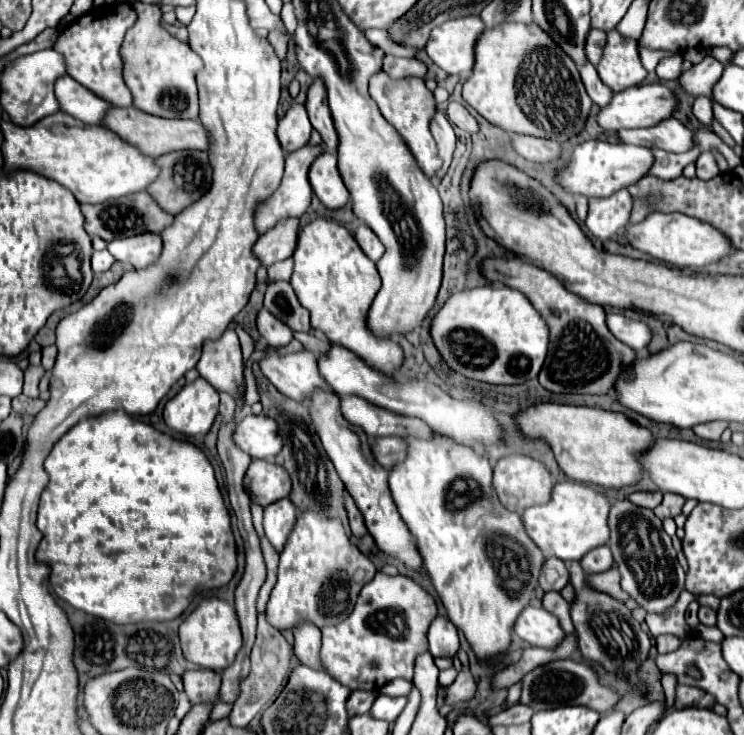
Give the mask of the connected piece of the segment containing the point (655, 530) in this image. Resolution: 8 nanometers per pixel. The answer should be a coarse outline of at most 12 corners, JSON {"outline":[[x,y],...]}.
{"outline":[[612,500],[622,588],[648,614],[684,590],[684,568],[652,510]]}

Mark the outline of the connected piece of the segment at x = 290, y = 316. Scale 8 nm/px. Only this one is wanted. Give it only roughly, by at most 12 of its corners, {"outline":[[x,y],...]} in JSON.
{"outline":[[270,282],[264,308],[292,332],[310,332],[306,308],[288,282]]}

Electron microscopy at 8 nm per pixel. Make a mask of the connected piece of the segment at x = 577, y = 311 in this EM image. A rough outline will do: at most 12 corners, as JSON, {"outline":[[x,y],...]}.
{"outline":[[522,258],[486,260],[546,320],[540,384],[610,394],[636,352],[604,308]]}

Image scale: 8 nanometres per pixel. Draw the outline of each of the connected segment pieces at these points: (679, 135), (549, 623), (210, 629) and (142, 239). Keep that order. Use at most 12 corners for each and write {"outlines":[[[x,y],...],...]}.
{"outlines":[[[676,118],[620,130],[620,140],[666,152],[688,152],[694,134]],[[526,606],[514,632],[528,644],[554,648],[566,636],[556,616]],[[204,598],[180,624],[186,660],[216,672],[242,646],[234,606]],[[158,234],[108,242],[108,252],[134,268],[154,264],[162,252]]]}

